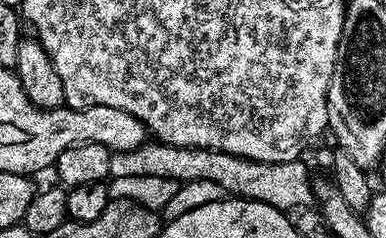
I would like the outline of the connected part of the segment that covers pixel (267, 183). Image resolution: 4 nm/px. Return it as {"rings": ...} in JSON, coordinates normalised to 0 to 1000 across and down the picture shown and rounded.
{"rings":[[[402,588],[376,592],[345,630],[306,630],[285,672],[285,735],[306,739],[430,739],[461,773],[544,756],[570,773],[583,819],[606,832],[645,832],[679,857],[699,857],[738,891],[767,891],[811,861],[811,735],[798,735],[788,672],[764,681],[661,681],[619,664],[573,630],[526,630],[510,613],[443,613]]]}

